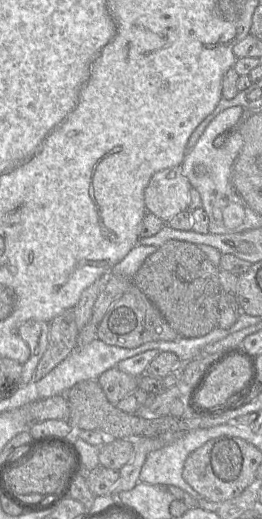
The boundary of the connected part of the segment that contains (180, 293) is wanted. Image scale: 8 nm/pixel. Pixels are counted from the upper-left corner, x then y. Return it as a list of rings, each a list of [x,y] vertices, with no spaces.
[[[169,240],[165,242],[162,246],[160,246],[155,253],[147,257],[142,264],[142,266],[139,268],[137,273],[132,278],[132,282],[149,298],[149,300],[159,309],[163,317],[166,319],[166,321],[169,323],[169,325],[179,334],[181,337],[186,338],[195,338],[195,337],[201,337],[206,334],[208,334],[210,331],[212,331],[214,328],[218,327],[219,323],[219,307],[218,312],[217,305],[215,308],[215,318],[212,318],[212,285],[213,285],[213,291],[214,286],[220,286],[220,280],[219,280],[219,267],[216,267],[213,265],[213,263],[208,259],[208,257],[204,254],[203,251],[200,250],[197,244],[182,241],[182,240]]]

